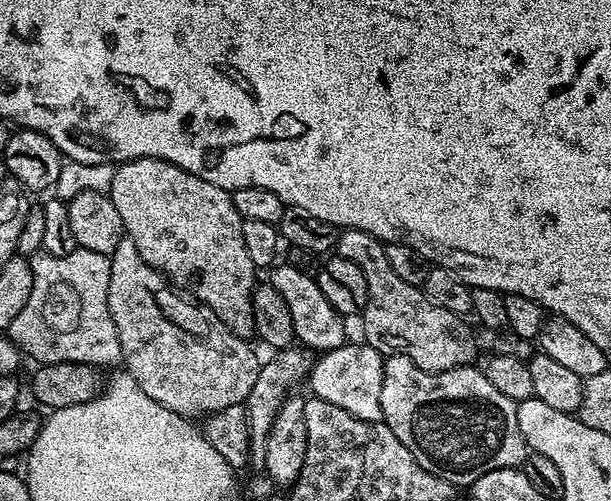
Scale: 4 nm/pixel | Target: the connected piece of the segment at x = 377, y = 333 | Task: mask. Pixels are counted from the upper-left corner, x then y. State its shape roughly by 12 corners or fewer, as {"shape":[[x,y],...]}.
{"shape":[[346,230],[336,254],[367,281],[366,344],[425,372],[468,366],[472,328]]}

